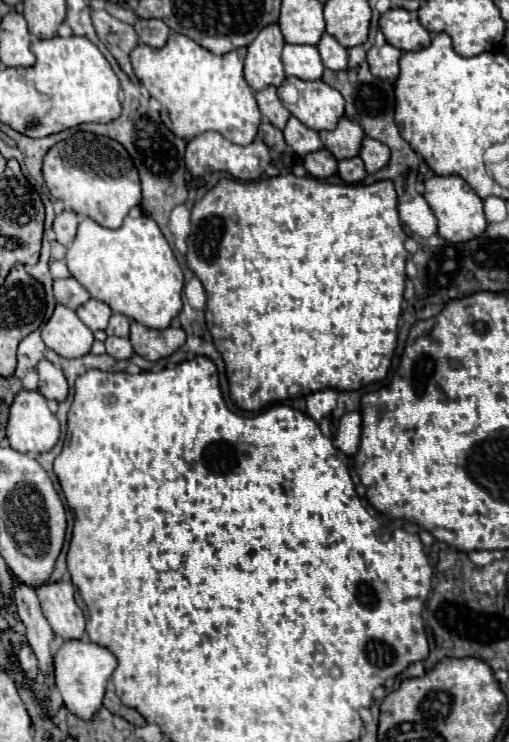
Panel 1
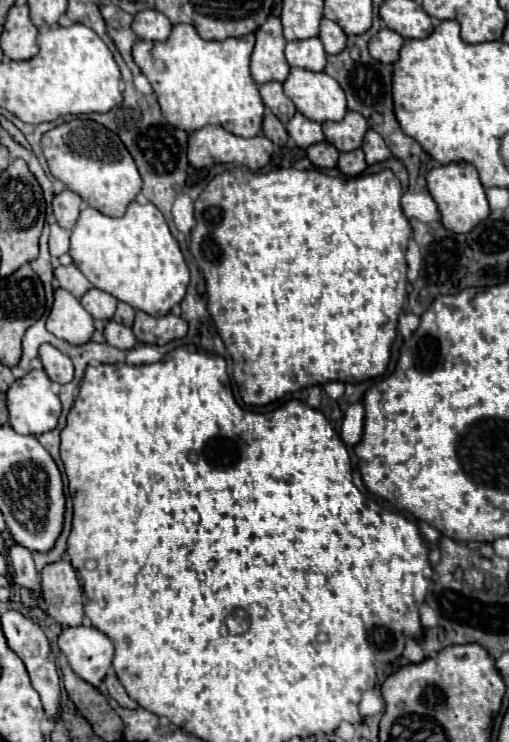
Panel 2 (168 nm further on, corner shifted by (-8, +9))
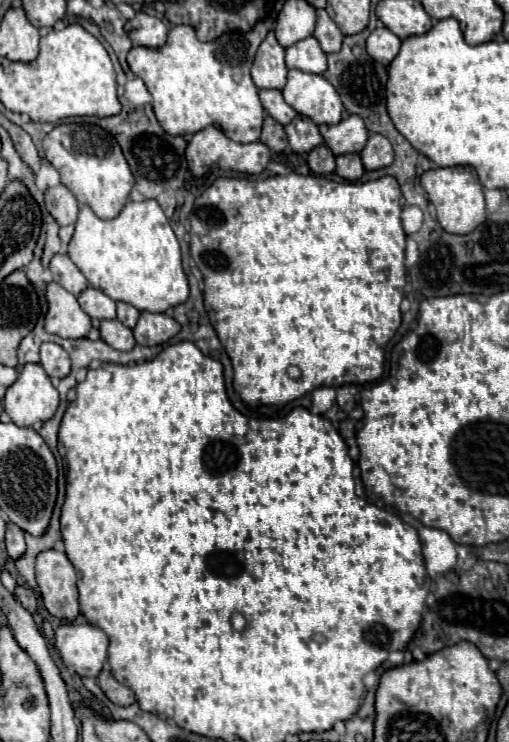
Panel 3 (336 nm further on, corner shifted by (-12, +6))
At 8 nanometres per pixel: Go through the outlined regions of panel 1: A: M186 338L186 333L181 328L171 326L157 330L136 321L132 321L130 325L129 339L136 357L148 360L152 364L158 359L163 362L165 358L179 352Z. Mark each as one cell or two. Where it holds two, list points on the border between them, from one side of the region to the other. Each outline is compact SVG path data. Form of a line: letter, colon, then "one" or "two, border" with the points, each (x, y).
A: one

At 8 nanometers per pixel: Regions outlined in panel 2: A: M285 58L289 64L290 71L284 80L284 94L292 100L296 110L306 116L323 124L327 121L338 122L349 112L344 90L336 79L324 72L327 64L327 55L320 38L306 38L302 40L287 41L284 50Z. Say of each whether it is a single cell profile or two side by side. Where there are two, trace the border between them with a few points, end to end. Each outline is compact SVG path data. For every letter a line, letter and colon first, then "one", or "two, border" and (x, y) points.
A: two, border (291, 67), (297, 66), (312, 71), (323, 71)

